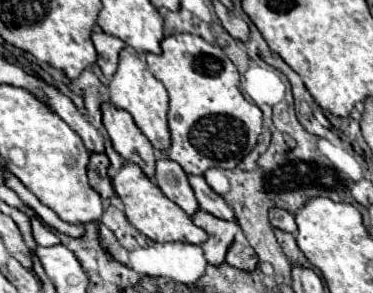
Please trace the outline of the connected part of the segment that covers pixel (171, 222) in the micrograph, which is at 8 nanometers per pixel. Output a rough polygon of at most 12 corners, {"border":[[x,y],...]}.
{"border":[[132,162],[112,186],[134,228],[156,242],[208,234]]}

